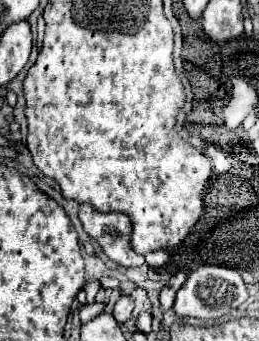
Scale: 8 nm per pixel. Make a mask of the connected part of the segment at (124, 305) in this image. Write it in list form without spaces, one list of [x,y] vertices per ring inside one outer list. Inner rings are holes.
[[[120,297],[118,299],[118,303],[116,303],[116,307],[114,307],[114,317],[116,317],[116,321],[122,325],[122,323],[126,323],[130,317],[132,317],[132,309],[134,309],[134,301],[132,301],[132,297]]]

